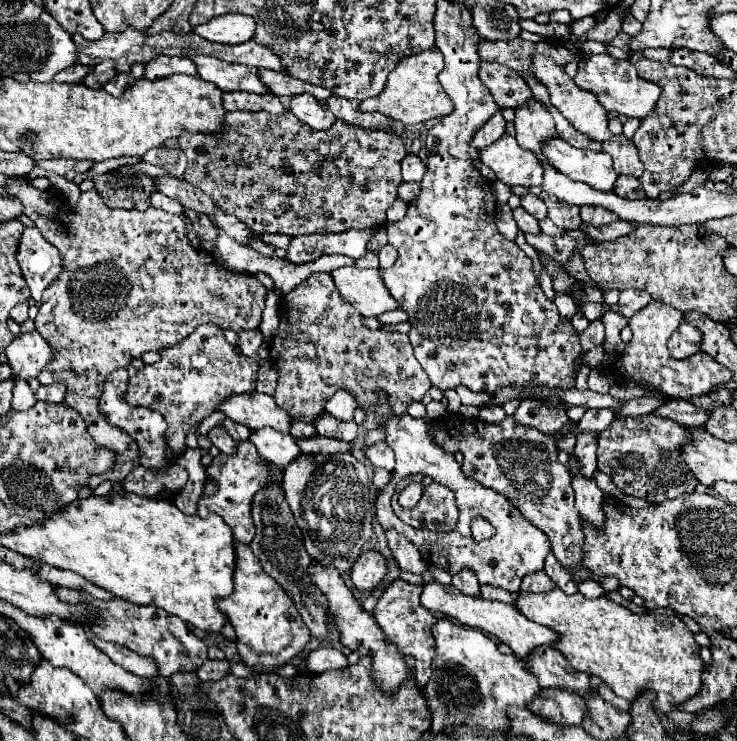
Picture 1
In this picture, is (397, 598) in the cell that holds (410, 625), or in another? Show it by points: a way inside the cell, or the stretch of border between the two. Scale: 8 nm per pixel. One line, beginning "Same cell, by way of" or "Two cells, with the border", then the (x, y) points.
Same cell, by way of (404, 610)

